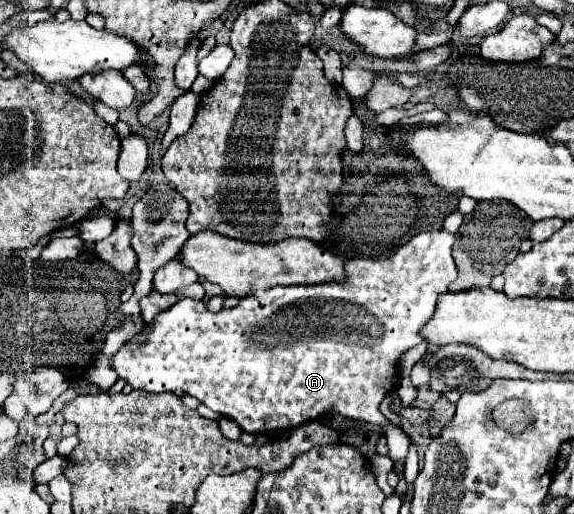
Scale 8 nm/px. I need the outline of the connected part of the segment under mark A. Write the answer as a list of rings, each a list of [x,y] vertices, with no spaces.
[[[444,229],[418,233],[386,259],[358,257],[344,261],[342,281],[254,291],[242,297],[234,309],[222,309],[218,313],[210,313],[204,301],[182,299],[148,325],[146,345],[124,345],[112,357],[114,369],[134,389],[188,393],[212,411],[236,421],[244,433],[258,435],[294,429],[330,411],[354,421],[382,425],[388,456],[396,465],[402,465],[410,439],[378,407],[400,383],[398,359],[424,341],[420,331],[434,315],[438,295],[448,293],[448,285],[456,277],[452,243],[454,235]]]

